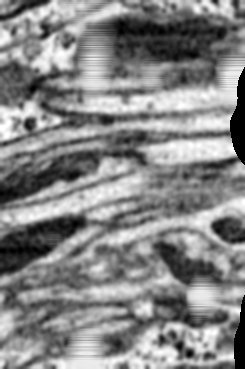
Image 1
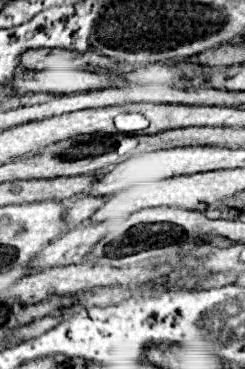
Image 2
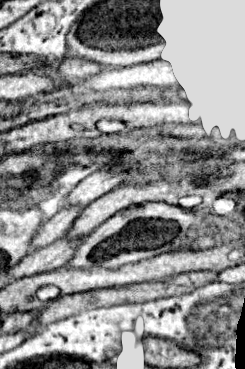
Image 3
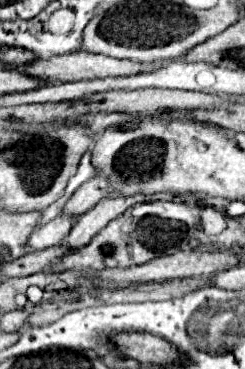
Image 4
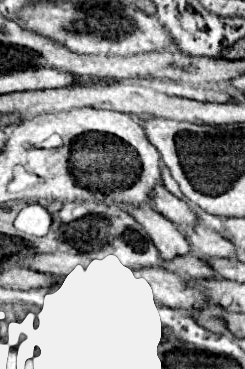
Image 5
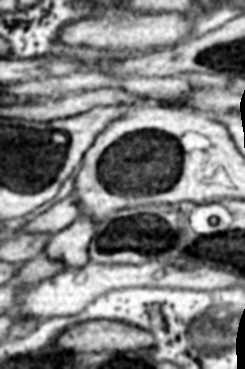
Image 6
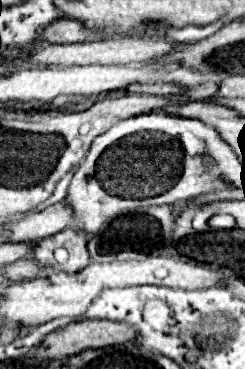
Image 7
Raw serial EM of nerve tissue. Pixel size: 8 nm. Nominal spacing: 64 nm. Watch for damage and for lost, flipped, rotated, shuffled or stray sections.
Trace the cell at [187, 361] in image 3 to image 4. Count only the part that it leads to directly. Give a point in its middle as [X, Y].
[148, 349]

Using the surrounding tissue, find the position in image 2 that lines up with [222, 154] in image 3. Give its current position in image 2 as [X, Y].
[235, 158]

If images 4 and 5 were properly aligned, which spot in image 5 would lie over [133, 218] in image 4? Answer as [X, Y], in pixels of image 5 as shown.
[111, 218]

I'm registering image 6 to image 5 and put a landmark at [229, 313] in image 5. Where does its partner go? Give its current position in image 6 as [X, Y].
[15, 313]

